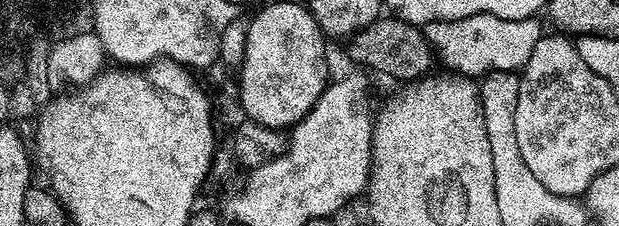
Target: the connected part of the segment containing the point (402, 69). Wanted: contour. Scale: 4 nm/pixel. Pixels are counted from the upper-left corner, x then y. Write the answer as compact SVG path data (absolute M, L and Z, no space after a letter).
M379 18L360 32L355 32L350 44L350 56L355 65L369 70L371 73L379 72L382 76L391 76L398 82L420 80L431 71L430 63L435 62L436 56L431 44L426 40L426 33L419 25L407 24L397 18Z

